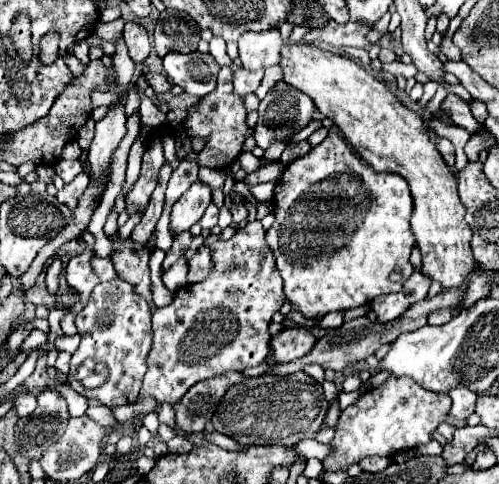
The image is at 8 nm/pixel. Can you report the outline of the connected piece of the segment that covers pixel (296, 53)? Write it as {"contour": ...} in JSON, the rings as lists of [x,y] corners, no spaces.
{"contour":[[[303,42],[295,46],[285,44],[281,50],[281,68],[285,72],[283,80],[307,94],[357,148],[365,162],[379,172],[397,172],[409,182],[415,206],[411,230],[421,250],[421,270],[443,288],[459,288],[477,266],[471,250],[471,228],[463,220],[465,206],[457,194],[455,174],[431,142],[423,116],[405,108],[383,80],[361,68],[357,62],[323,52],[317,46],[307,46]]]}

